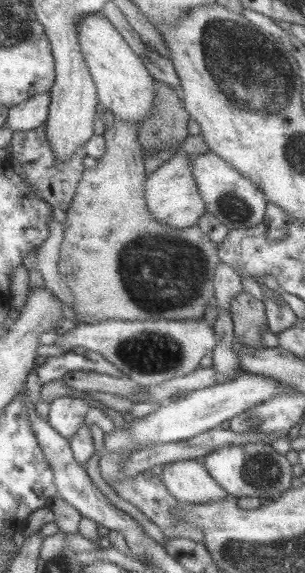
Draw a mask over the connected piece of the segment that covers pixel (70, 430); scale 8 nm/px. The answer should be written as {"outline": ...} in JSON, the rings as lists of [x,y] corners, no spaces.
{"outline":[[[79,395],[58,397],[50,403],[49,423],[67,439],[72,439],[82,428],[92,407],[99,406],[99,403]]]}

